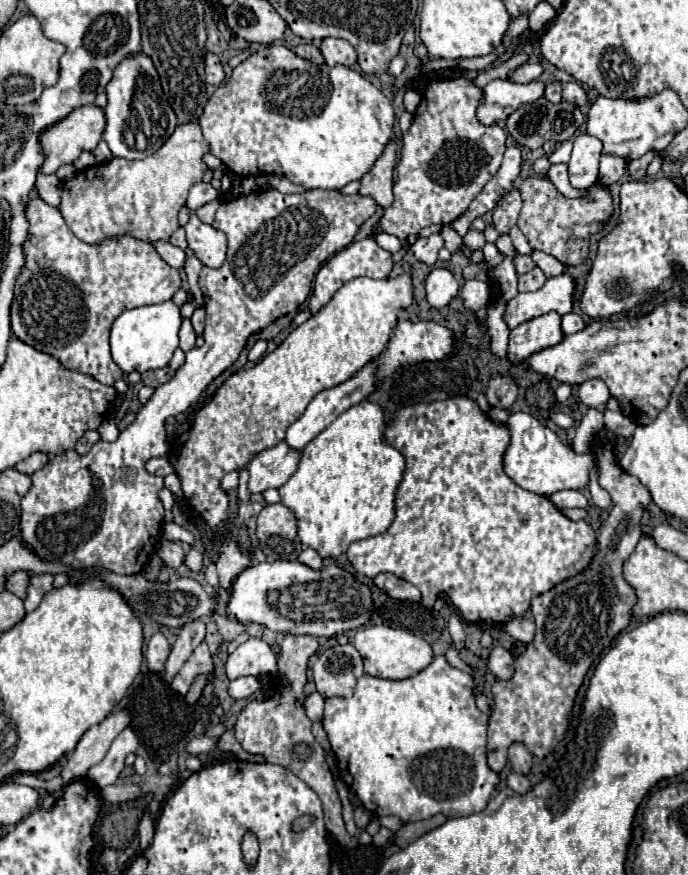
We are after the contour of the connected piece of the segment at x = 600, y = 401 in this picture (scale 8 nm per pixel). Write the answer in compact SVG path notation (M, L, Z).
M588 380L588 382L584 382L580 386L578 398L586 408L594 408L598 412L606 412L606 404L610 400L610 392L608 392L608 388L606 388L606 384L602 380Z

